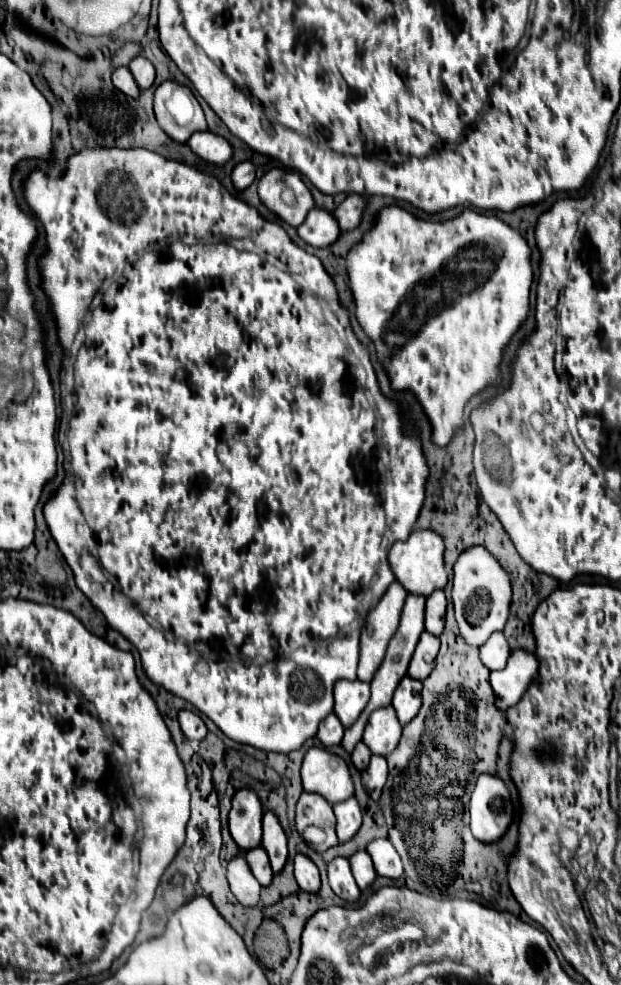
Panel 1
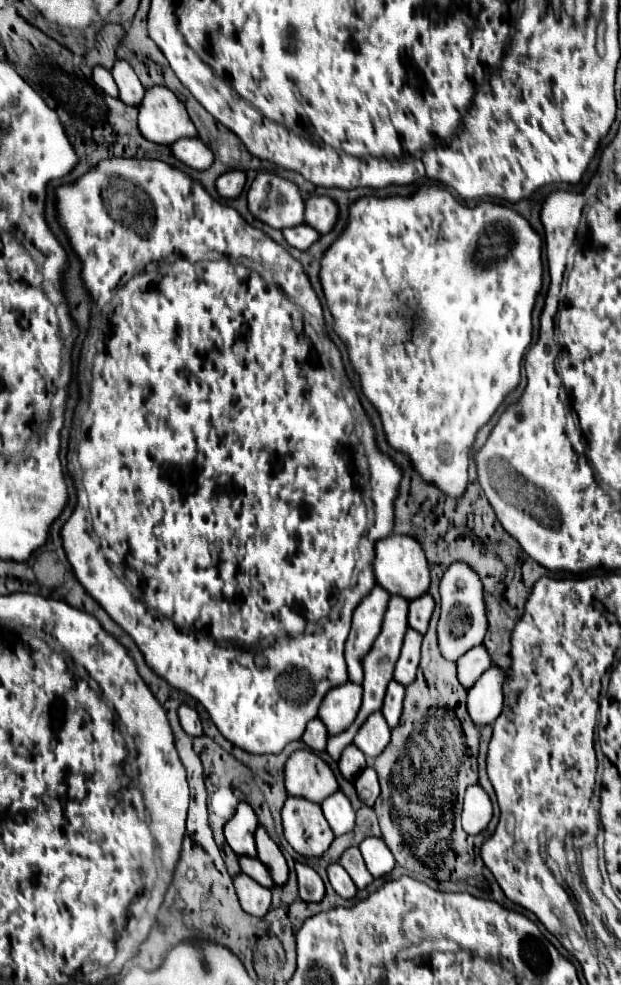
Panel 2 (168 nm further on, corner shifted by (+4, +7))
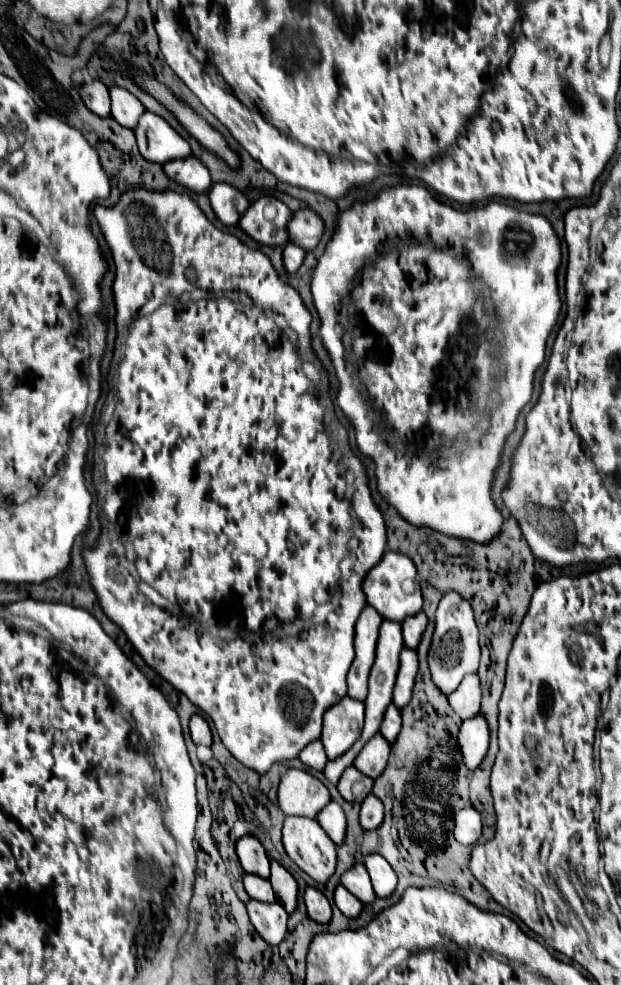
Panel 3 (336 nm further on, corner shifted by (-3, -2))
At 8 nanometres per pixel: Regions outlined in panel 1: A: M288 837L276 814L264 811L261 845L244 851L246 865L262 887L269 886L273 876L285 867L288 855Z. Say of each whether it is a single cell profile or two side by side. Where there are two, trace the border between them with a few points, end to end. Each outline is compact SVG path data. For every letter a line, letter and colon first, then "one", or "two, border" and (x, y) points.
A: two, border (260, 845), (268, 858), (270, 868), (274, 874)

